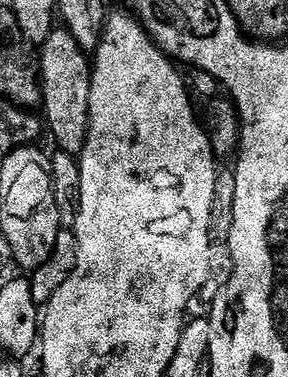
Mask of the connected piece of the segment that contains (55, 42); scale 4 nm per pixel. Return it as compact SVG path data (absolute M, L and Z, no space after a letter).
M65 30L51 32L46 43L41 45L40 52L42 52L40 112L43 112L41 115L44 117L45 127L54 135L55 142L62 147L61 151L65 155L77 157L86 144L86 132L90 129L88 98L91 65L84 50L74 41L70 32Z

